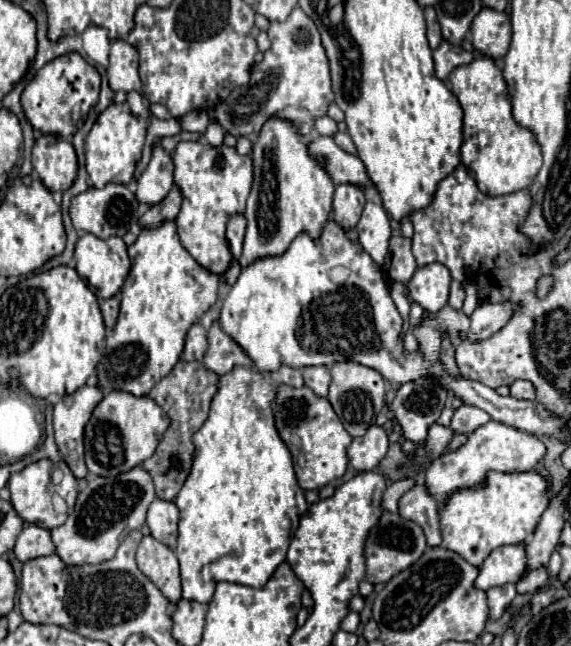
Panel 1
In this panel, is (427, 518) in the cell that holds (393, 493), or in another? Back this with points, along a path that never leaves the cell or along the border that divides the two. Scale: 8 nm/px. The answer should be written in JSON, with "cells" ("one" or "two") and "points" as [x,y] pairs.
{"cells":"two","points":[[399,512],[399,501],[401,500],[401,497],[403,497],[403,495],[407,493],[409,489],[412,489],[415,485]]}

